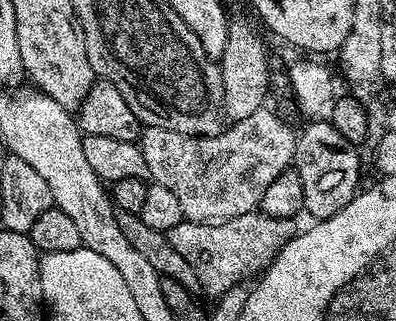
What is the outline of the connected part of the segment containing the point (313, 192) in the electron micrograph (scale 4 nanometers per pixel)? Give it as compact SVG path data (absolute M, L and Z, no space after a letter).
M317 118L309 123L311 124L305 129L297 132L297 145L291 167L299 174L299 182L303 182L305 212L313 215L314 221L319 221L331 218L331 214L339 214L339 210L343 210L343 206L347 206L347 202L351 202L357 195L357 183L361 180L361 158L357 154L358 145L347 142L347 138L343 138L343 134L339 134L339 130L335 130L335 126L328 119Z

